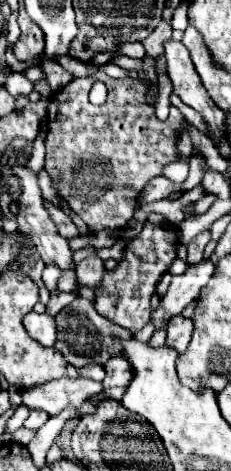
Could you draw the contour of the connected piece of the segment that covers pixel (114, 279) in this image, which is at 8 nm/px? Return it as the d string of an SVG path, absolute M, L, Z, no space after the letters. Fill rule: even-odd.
M144 224L142 232L128 242L124 260L110 272L104 272L96 288L96 312L118 326L124 326L132 332L140 330L150 320L150 298L156 290L156 284L162 274L168 272L170 264L176 260L176 250L180 244L180 232L174 224Z

